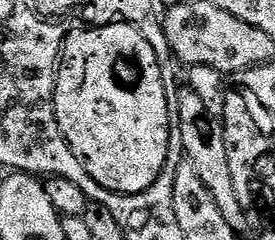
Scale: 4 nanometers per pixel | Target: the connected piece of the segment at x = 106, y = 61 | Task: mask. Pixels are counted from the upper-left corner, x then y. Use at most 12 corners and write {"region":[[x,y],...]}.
{"region":[[117,19],[71,28],[54,120],[97,182],[135,196],[163,174],[169,92],[142,121],[157,54]]}

